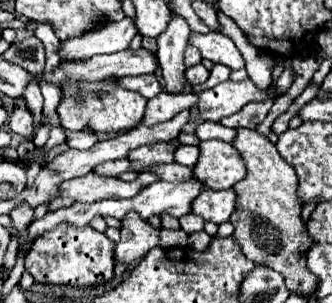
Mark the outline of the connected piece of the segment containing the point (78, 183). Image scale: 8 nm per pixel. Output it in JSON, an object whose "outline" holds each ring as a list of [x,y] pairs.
{"outline":[[[90,172],[84,178],[72,178],[62,182],[58,188],[58,196],[72,198],[74,202],[96,202],[100,198],[112,198],[112,196],[126,198],[126,196],[136,196],[136,192],[142,186],[152,184],[154,180],[158,178],[148,172],[142,172],[134,182],[124,182],[120,178],[106,178]]]}

